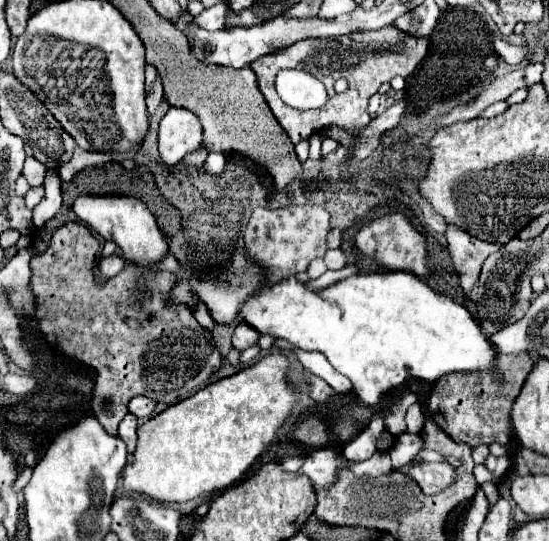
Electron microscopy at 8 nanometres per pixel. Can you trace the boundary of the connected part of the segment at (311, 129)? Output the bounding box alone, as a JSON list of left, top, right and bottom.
[251,25,429,143]

